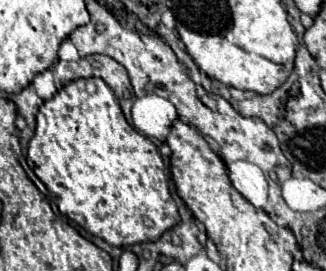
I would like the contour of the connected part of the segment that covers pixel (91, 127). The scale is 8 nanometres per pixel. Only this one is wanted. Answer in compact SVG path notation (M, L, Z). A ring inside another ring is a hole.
M78 78L64 84L40 106L36 120L36 134L30 140L26 154L28 166L48 188L58 210L74 224L94 236L100 236L110 246L128 248L136 242L156 240L156 236L180 222L176 202L168 190L168 174L164 170L160 150L126 122L116 94L104 80ZM144 216L150 218L150 224L142 222Z

